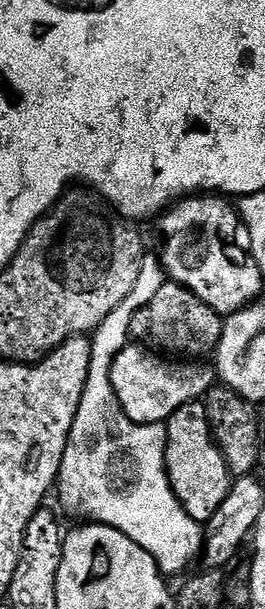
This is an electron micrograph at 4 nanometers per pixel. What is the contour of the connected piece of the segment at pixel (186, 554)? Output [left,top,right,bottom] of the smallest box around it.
[58,257,202,577]

